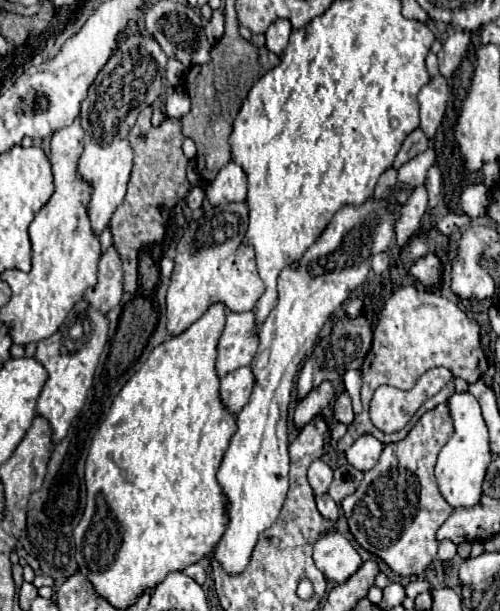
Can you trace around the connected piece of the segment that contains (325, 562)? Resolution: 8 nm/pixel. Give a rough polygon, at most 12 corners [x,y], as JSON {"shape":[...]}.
{"shape":[[337,530],[313,546],[325,578],[345,582],[361,566],[357,550]]}

